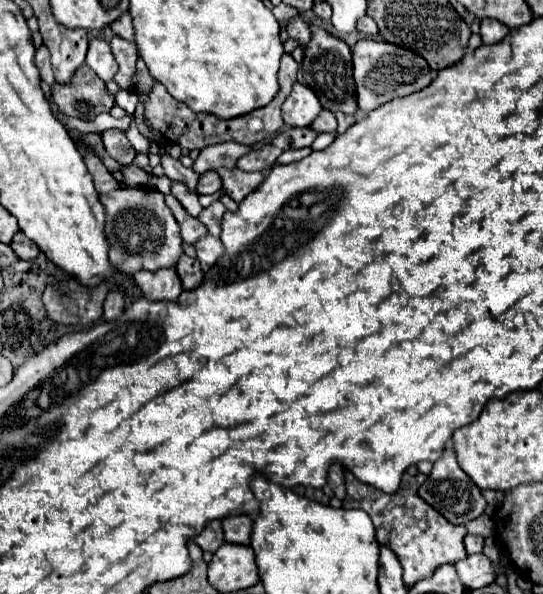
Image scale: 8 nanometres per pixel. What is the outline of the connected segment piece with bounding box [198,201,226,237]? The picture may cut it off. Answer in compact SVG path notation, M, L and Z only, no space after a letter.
M214 201L210 207L202 209L202 213L198 215L198 219L206 225L208 233L218 237L220 235L220 225L222 225L222 215L224 215L226 207L220 201Z

